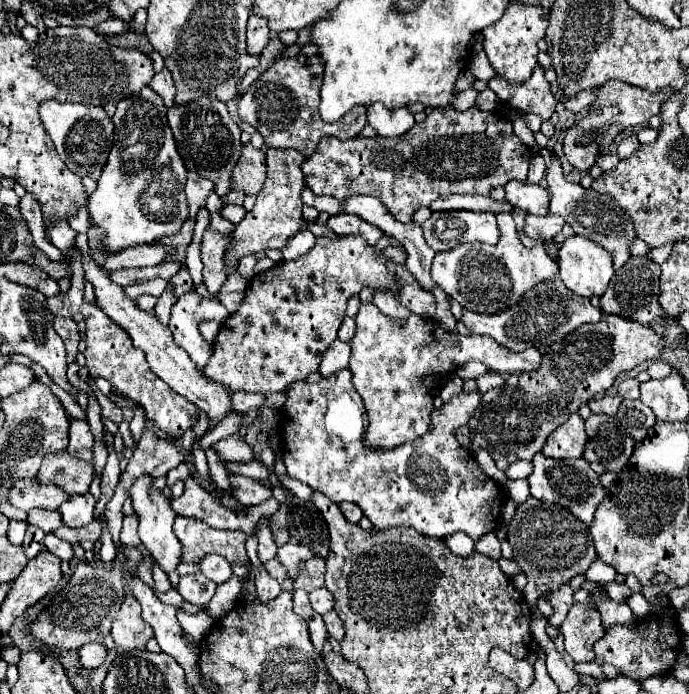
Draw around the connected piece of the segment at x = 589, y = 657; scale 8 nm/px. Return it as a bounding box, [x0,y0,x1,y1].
[559,603,605,663]

